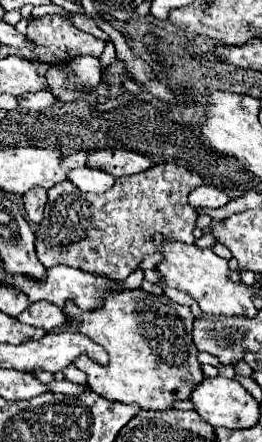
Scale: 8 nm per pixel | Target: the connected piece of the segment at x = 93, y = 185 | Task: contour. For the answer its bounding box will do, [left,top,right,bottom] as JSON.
[67,167,115,193]

